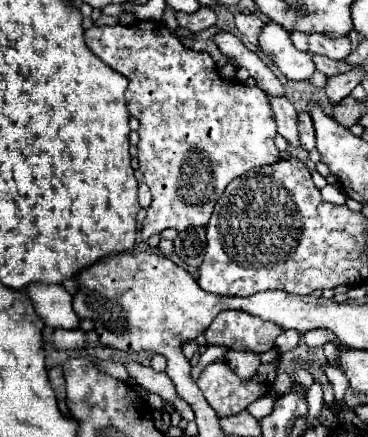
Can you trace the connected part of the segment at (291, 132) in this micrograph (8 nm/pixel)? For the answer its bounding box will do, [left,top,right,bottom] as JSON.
[270,96,300,146]

